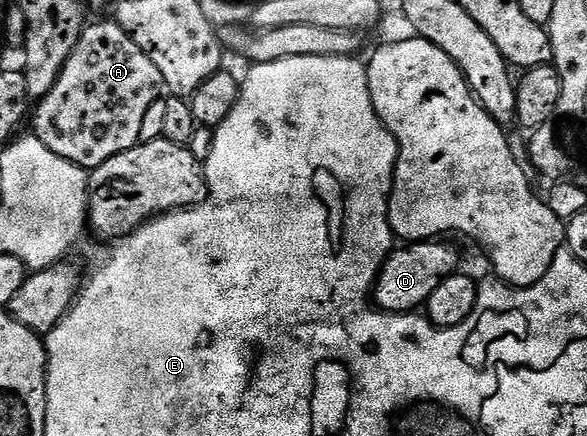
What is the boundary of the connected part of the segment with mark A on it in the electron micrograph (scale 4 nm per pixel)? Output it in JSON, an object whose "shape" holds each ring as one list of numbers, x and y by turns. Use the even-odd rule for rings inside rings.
{"shape":[[89,23,74,46,74,54,66,58,54,90,35,105,30,128,32,124,31,131,46,150,91,170,140,143,146,110,161,99,163,88,158,66,142,54,142,46,120,24]]}

